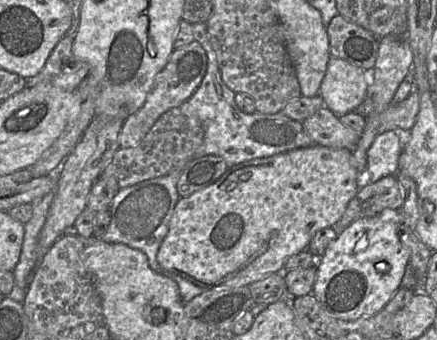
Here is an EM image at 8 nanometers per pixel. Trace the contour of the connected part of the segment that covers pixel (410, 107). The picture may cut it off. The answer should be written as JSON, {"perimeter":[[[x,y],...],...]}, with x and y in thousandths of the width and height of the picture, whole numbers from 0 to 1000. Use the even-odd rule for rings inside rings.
{"perimeter":[[[950,265],[920,300],[895,303],[870,338],[867,394],[904,379],[938,388],[952,359],[959,318],[959,276]]]}

